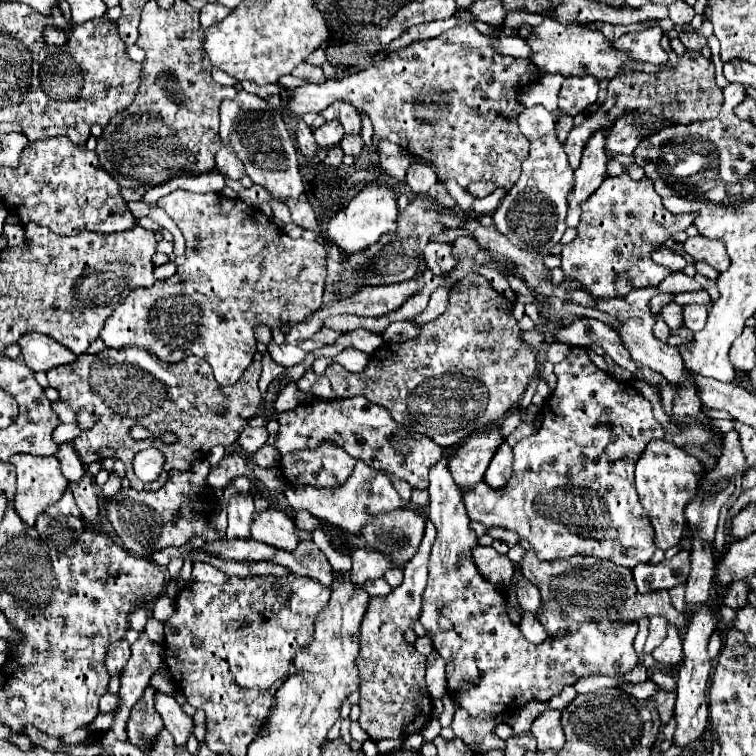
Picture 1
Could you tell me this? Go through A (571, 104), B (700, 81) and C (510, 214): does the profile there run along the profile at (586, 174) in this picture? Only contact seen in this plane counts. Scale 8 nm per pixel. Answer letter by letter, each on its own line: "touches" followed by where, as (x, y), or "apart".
A: apart
B: touches (587, 143)
C: touches (566, 200)

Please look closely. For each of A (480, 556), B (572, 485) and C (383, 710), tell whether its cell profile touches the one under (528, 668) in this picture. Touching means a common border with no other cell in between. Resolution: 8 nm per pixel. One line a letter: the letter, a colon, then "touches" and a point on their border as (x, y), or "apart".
A: touches (480, 572)
B: touches (465, 506)
C: touches (428, 565)

